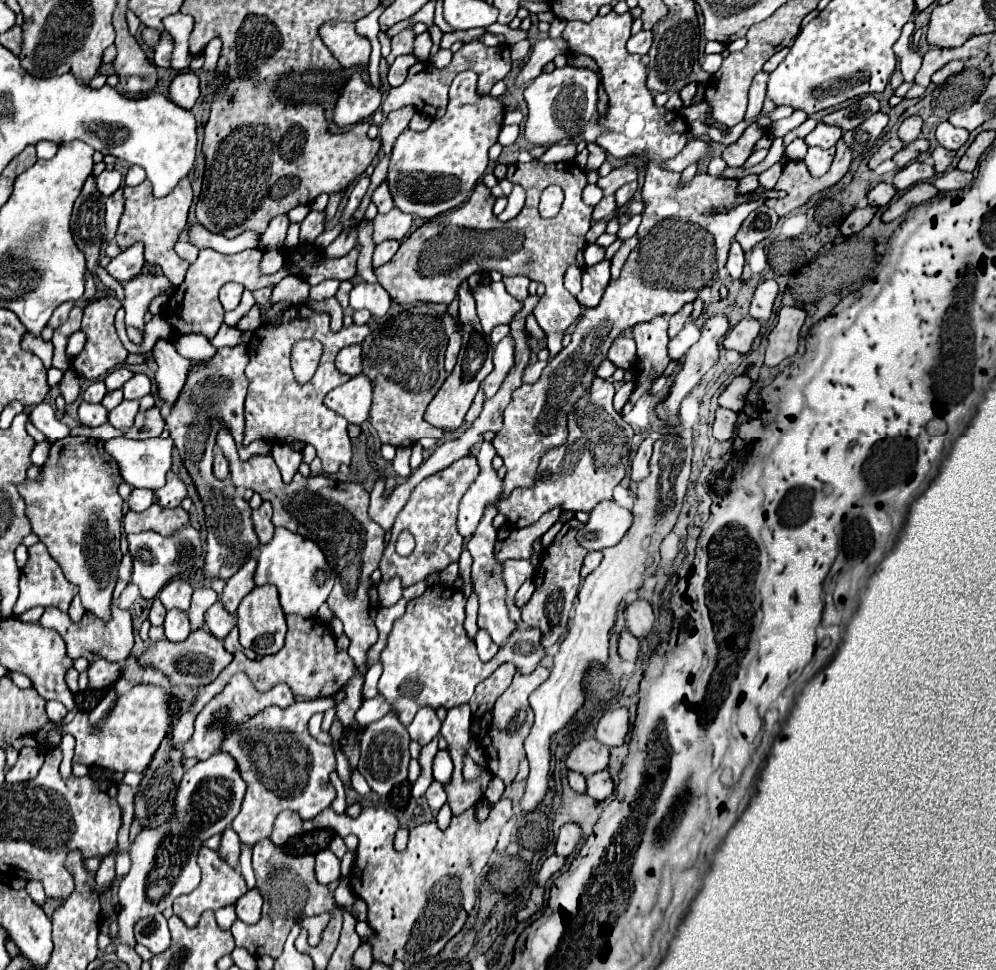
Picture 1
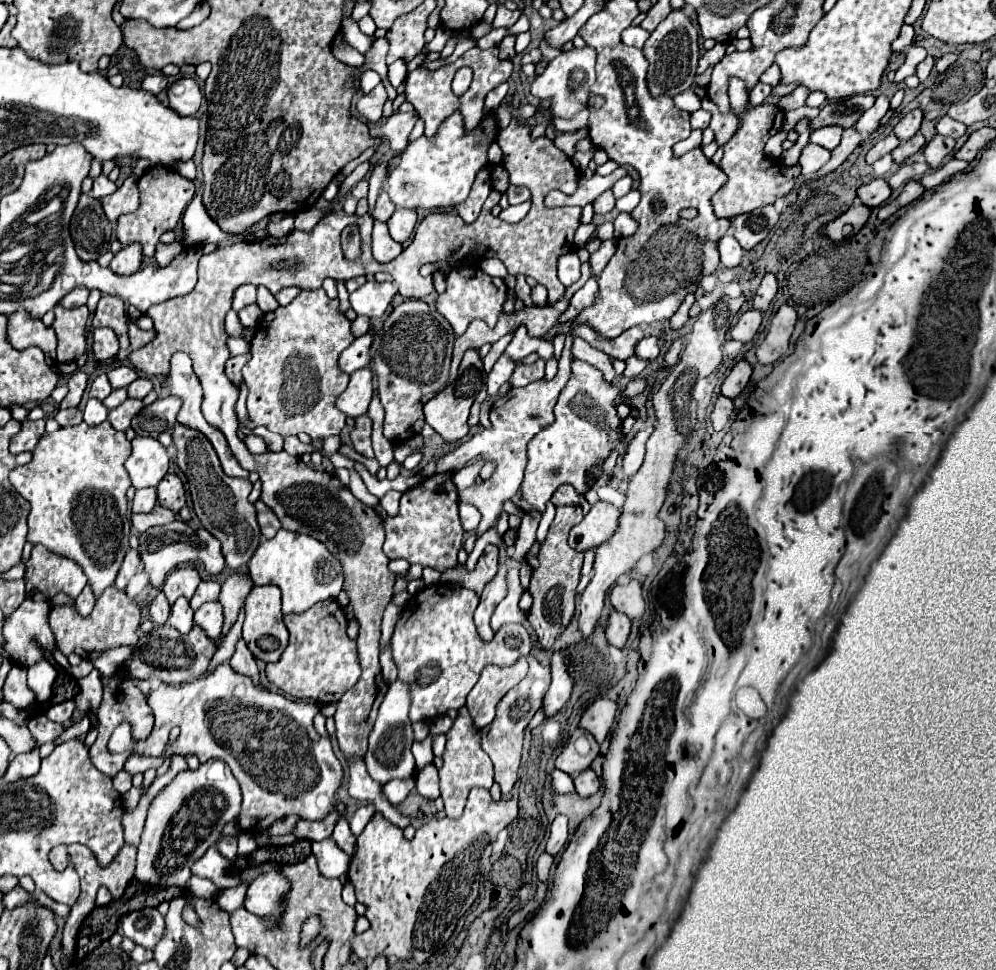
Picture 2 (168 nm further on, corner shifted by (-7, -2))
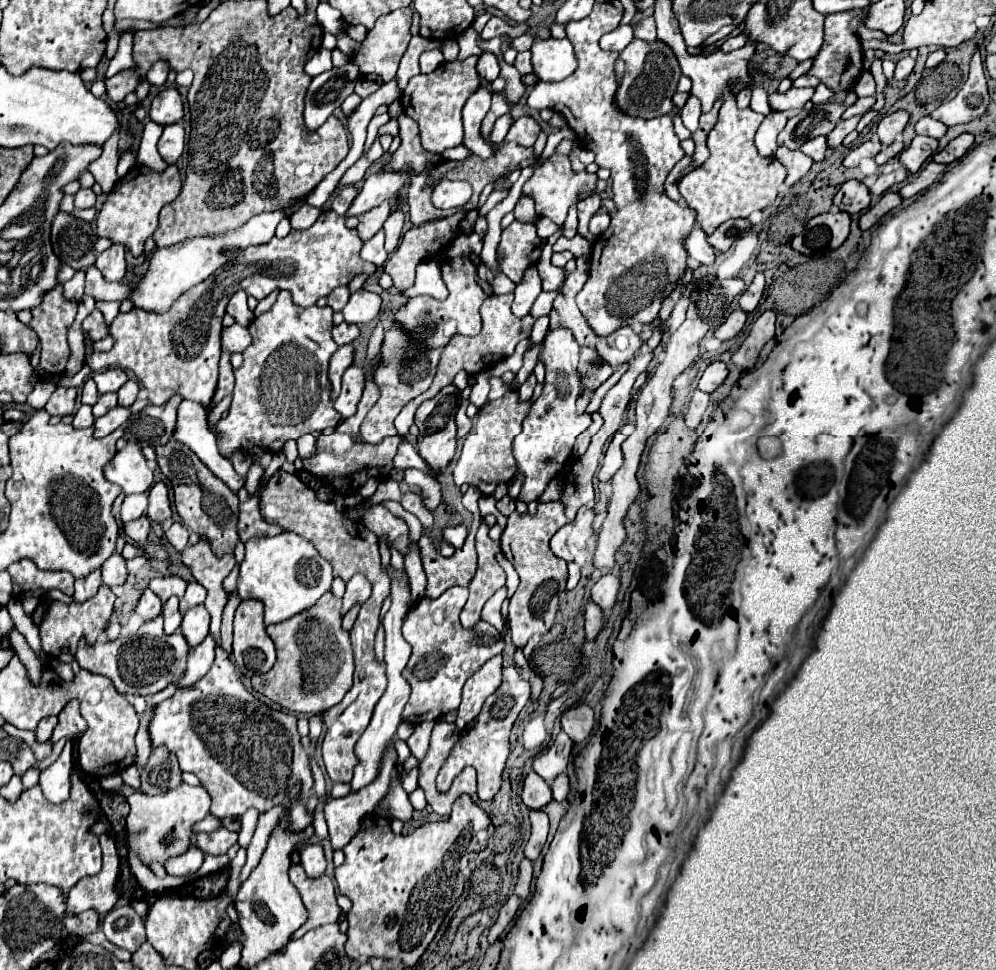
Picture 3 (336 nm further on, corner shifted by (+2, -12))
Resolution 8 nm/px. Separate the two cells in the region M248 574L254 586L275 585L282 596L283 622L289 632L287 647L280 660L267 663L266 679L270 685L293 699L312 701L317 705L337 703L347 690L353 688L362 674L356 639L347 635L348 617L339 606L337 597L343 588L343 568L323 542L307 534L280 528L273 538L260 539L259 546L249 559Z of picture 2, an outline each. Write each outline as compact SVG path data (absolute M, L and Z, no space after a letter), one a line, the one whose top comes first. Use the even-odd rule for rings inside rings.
M280 528L273 538L260 539L259 546L249 559L248 574L254 586L275 585L282 596L282 614L299 614L314 606L318 601L337 599L343 588L343 568L338 558L331 554L323 542L307 534L290 532Z
M318 601L305 612L283 615L289 639L280 660L267 663L265 674L270 685L293 699L324 705L337 703L347 690L357 684L362 674L357 643L347 635L348 617L337 601Z

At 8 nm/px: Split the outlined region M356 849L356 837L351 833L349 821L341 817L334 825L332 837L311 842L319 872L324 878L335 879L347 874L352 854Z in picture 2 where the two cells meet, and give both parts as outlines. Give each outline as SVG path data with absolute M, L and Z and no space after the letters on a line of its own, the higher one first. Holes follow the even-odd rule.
M341 817L334 825L334 832L332 832L333 840L345 854L352 857L356 849L356 837L351 833L349 821Z
M333 837L312 841L311 851L324 878L339 879L347 874L351 857L337 846Z

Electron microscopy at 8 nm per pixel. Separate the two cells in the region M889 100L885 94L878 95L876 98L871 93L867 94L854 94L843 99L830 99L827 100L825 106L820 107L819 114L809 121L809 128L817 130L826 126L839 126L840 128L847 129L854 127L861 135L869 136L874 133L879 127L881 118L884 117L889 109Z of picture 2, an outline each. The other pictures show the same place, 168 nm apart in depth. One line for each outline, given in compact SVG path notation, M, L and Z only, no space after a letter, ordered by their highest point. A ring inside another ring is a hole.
M871 93L854 94L843 99L830 99L826 103L820 107L819 114L809 121L812 131L834 125L843 129L854 127L860 114L873 106L875 97Z
M885 94L878 95L873 106L860 114L854 128L865 137L878 130L881 118L890 110L889 100L890 98Z

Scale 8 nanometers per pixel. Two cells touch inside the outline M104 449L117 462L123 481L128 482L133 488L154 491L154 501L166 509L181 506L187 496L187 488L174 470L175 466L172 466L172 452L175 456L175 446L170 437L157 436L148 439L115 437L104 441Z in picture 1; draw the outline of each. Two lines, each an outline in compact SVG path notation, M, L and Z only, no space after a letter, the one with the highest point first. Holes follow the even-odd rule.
M157 436L148 439L115 437L104 441L104 449L117 462L123 481L128 482L133 488L159 490L166 485L166 475L175 468L172 466L172 452L175 456L175 446L170 437Z
M171 470L166 475L166 485L154 491L154 501L166 509L178 508L187 496L186 489L176 470Z

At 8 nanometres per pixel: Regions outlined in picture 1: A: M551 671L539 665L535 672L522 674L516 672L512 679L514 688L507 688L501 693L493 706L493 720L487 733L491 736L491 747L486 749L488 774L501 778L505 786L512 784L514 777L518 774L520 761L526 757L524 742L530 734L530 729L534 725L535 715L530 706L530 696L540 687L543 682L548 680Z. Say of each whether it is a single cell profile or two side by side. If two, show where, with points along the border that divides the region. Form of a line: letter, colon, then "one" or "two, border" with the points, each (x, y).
A: one

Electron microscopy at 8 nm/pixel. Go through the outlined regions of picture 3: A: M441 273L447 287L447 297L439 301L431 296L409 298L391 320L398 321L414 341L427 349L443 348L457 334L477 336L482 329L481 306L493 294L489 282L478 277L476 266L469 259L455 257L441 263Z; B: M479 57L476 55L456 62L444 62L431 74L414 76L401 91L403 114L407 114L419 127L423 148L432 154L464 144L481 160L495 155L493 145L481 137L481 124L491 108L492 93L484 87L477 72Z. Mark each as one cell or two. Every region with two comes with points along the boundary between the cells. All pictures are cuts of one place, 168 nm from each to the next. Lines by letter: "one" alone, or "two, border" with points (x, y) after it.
A: one
B: two, border (483, 85), (465, 102), (461, 109), (462, 143)

